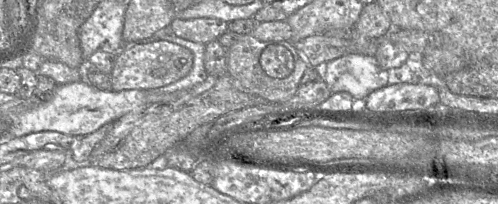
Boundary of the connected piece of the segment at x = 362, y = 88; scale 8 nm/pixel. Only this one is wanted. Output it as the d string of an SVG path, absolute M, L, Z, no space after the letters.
M350 53L323 65L321 77L332 94L347 92L354 99L365 99L371 92L387 86L388 70L379 66L375 56Z

